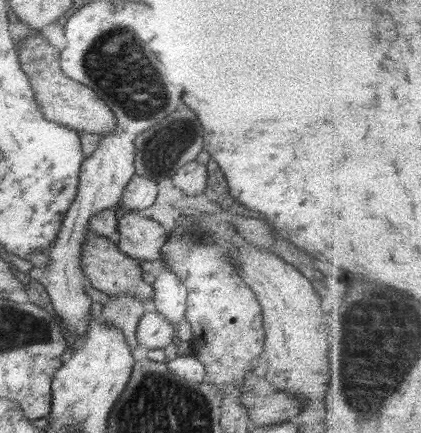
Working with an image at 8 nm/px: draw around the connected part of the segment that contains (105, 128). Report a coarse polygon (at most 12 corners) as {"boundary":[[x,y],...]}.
{"boundary":[[43,33],[16,45],[46,121],[101,136],[115,129],[107,103],[65,77]]}

